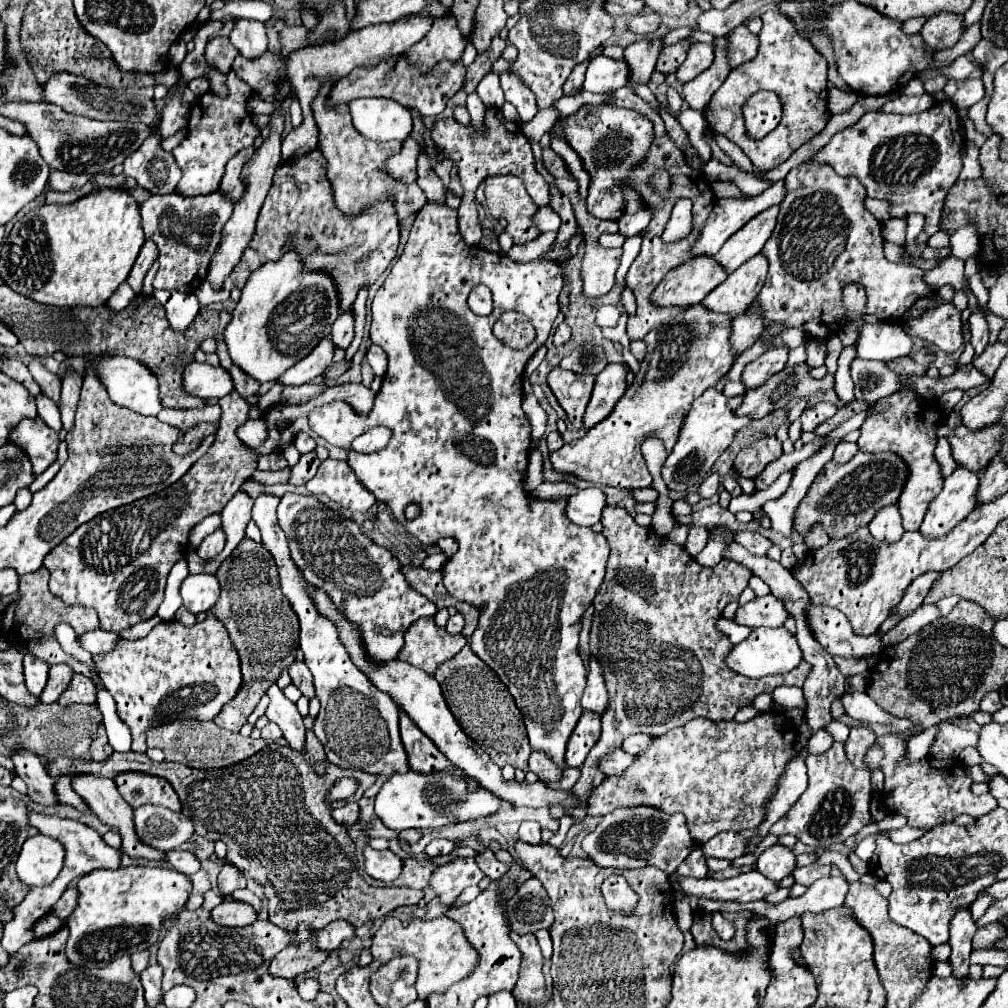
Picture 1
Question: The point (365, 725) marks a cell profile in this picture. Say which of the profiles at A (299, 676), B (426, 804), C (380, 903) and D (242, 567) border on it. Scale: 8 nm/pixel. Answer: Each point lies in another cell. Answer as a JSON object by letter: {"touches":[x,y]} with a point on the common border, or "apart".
{"A":{"touches":[312,676]},"B":{"touches":[394,774]},"C":{"touches":[327,755]},"D":{"touches":[282,592]}}

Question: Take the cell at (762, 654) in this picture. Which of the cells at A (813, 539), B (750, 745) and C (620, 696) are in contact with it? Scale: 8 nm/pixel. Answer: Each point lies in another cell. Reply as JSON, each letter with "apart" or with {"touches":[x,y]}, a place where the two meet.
{"A":"apart","B":"apart","C":{"touches":[760,676]}}

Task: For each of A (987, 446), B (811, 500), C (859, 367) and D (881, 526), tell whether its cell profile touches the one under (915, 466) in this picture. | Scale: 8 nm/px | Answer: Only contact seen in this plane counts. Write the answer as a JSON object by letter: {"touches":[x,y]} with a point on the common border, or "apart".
{"A":{"touches":[938,431]},"B":{"touches":[900,461]},"C":{"touches":[889,395]},"D":{"touches":[901,516]}}

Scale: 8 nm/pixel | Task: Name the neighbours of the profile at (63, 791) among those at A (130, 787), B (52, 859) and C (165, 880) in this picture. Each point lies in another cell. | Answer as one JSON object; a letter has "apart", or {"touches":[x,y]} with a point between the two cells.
{"A":"apart","B":"apart","C":"apart"}

